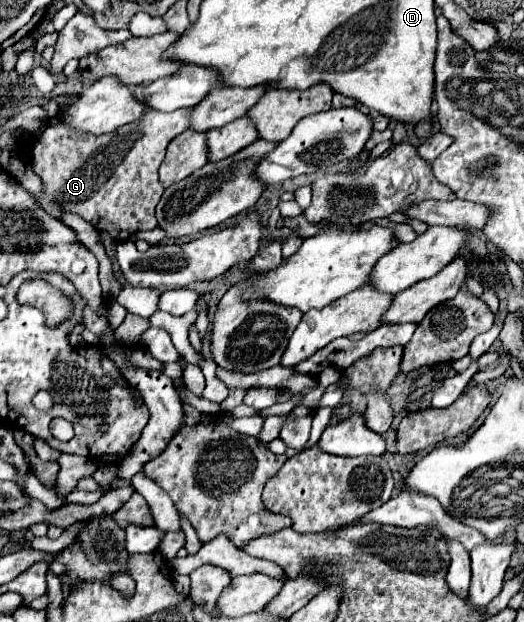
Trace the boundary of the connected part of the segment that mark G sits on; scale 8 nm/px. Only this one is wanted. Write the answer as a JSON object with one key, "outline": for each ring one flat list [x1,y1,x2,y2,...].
{"outline":[[179,109,173,113,143,111,141,119,127,123,107,135,79,135,63,125,47,127,35,147,31,169,43,181,43,193,33,195,37,205,43,207,53,219,61,221,63,213,77,213,87,223,91,223,99,233,109,233,113,241,127,241,137,231,149,231,157,227,155,207,163,195,163,185,157,179,157,169,165,157,165,149,171,139,189,127,189,109]]}

